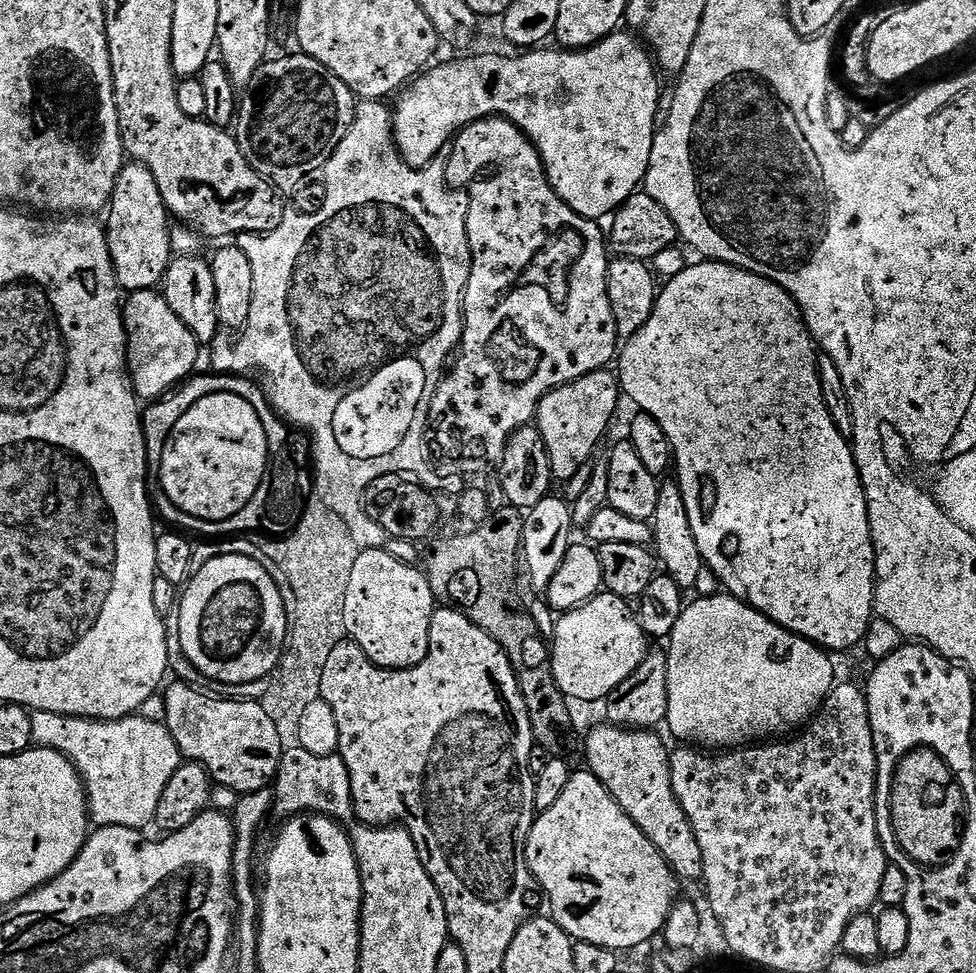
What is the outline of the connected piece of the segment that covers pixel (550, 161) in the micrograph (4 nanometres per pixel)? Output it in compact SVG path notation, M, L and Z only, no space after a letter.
M628 30L614 31L605 40L599 40L594 46L583 50L557 50L555 47L552 47L553 49L548 47L540 46L535 50L516 54L520 56L468 56L465 60L452 60L449 64L440 65L437 63L435 66L421 71L420 75L399 93L400 101L394 104L392 133L401 158L412 168L427 168L437 159L436 155L440 151L443 153L449 147L450 141L460 129L468 124L478 122L485 116L503 116L505 120L518 126L518 130L522 130L528 135L528 140L538 150L538 154L542 158L544 173L550 186L556 191L558 198L562 198L562 202L566 202L566 206L570 206L570 210L574 210L587 220L597 222L603 221L603 216L611 217L616 209L621 208L630 197L636 195L644 183L644 175L650 166L650 150L654 146L654 138L658 131L656 115L660 112L660 80L656 77L657 65L647 47Z

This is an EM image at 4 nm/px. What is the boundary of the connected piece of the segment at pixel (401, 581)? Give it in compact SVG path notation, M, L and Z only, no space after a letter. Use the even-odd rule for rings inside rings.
M368 548L354 562L354 570L350 570L350 582L346 586L346 602L344 603L345 630L351 643L356 644L380 668L413 668L426 658L430 642L430 618L438 607L436 595L427 575L417 565L398 562L384 548Z

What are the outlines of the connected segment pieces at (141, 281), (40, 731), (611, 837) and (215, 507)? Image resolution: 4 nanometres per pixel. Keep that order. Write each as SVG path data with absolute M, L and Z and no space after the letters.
M125 163L118 174L106 217L108 249L116 271L116 283L125 293L147 292L161 283L174 259L170 213L162 202L158 182L144 164Z
M32 712L31 736L33 745L35 747L52 748L55 752L60 752L61 754L63 754L67 758L67 760L69 760L73 764L73 766L76 767L76 769L78 770L78 774L80 775L80 780L84 783L84 793L86 793L86 795L88 796L88 819L93 825L95 825L96 828L105 828L106 826L122 826L123 828L134 828L137 830L147 829L147 824L151 825L156 819L156 811L158 810L158 798L162 798L162 790L166 790L166 782L170 782L170 778L174 778L174 770L178 770L178 766L182 763L180 751L178 750L178 746L174 742L174 738L170 734L170 730L168 729L167 724L160 723L158 721L151 721L140 716L139 714L127 716L126 718L122 718L121 720L84 720L80 716L63 716L62 714L50 714L49 712Z
M587 770L573 771L570 782L562 790L558 802L550 810L539 813L524 851L530 870L536 875L537 885L552 907L551 919L565 934L576 942L590 942L594 946L606 946L621 954L627 948L647 945L664 930L670 910L678 902L676 891L682 884L660 851L634 826L634 822L614 802L610 790L594 773Z
M211 393L174 426L162 451L159 488L178 510L218 523L234 518L254 498L267 468L267 436L254 407L238 394Z

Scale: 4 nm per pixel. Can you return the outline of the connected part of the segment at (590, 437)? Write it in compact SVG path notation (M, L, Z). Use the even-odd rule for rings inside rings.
M611 371L591 372L569 384L563 384L546 393L536 411L534 427L542 434L542 442L548 451L552 479L563 482L574 478L582 466L586 466L597 455L596 447L612 424L612 415L622 401L619 379Z

